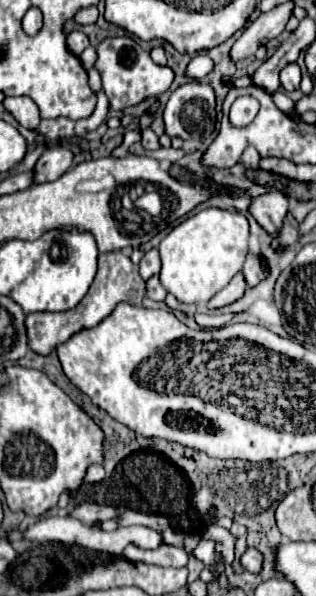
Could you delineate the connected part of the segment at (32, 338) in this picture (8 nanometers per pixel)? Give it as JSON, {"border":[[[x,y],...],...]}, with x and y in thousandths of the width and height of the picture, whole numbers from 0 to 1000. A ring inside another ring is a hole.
{"border":[[[342,423],[310,430],[310,460],[266,497],[266,503],[215,520],[215,523],[114,523],[82,530],[82,564],[89,564],[89,584],[108,587],[127,597],[152,597],[177,581],[222,570],[234,560],[310,547],[348,523],[380,510],[405,507],[424,513],[443,513],[462,497],[462,473],[437,460],[437,446],[411,440],[399,423]]]}

